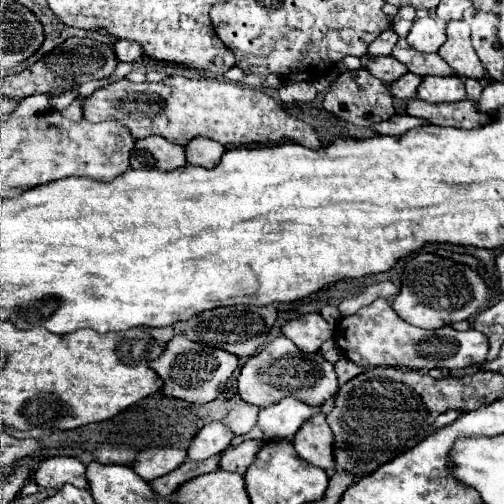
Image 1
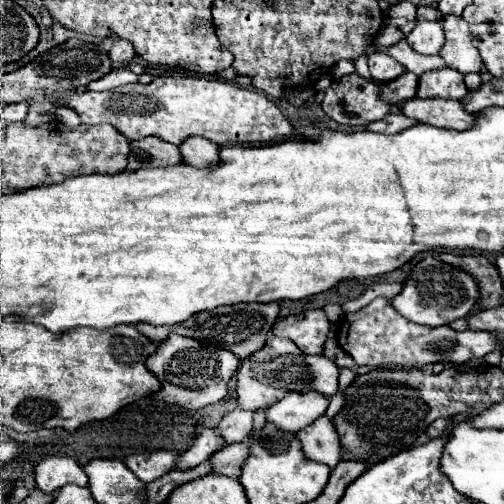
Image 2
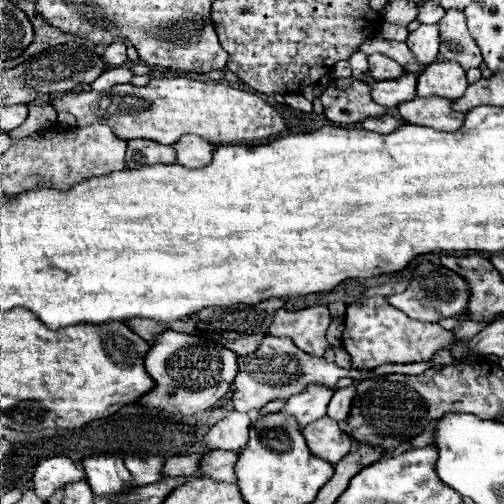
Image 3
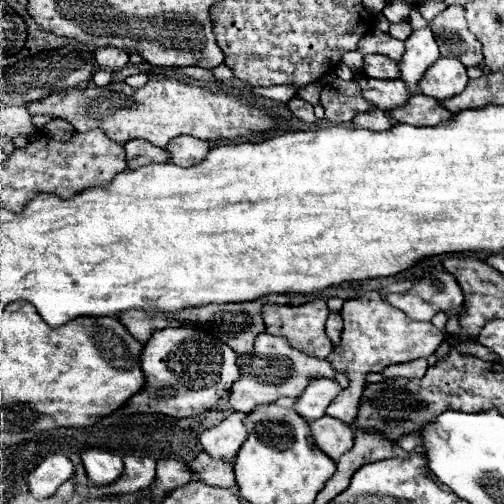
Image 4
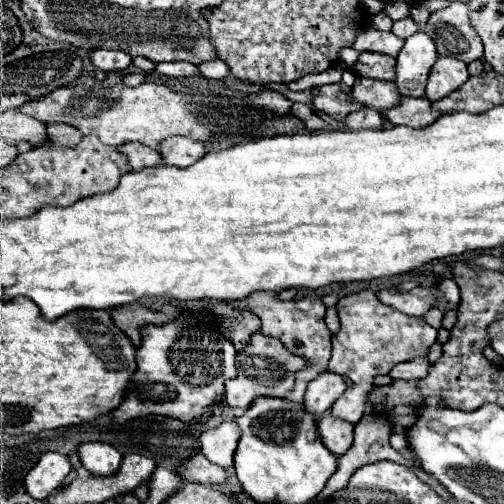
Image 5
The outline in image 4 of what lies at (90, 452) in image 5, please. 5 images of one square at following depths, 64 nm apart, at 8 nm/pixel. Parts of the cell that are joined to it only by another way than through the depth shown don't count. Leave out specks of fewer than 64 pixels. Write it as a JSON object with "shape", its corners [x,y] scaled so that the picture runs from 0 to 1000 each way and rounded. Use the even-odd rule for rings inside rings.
{"shape":[[[167,893],[163,921],[190,968],[218,964],[222,956],[238,952],[238,944],[246,940],[242,909],[234,901],[206,897],[206,893]]]}

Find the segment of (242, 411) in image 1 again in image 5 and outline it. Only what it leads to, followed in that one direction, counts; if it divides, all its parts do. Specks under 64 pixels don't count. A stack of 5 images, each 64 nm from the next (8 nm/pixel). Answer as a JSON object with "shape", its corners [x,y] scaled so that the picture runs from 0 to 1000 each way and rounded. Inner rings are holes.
{"shape":[[[456,829],[437,845],[401,857],[397,865],[401,901],[440,929],[456,929],[464,921],[464,893],[472,877],[476,877],[476,849],[468,841],[468,829]]]}

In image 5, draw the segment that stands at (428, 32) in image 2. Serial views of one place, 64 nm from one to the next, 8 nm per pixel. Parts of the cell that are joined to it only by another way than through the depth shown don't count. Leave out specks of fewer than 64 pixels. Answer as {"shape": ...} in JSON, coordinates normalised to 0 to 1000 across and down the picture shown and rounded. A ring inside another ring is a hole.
{"shape":[[[825,63],[806,79],[802,95],[790,107],[786,127],[786,167],[798,190],[841,190],[845,159],[857,127],[865,123],[869,103],[861,79],[845,63]]]}

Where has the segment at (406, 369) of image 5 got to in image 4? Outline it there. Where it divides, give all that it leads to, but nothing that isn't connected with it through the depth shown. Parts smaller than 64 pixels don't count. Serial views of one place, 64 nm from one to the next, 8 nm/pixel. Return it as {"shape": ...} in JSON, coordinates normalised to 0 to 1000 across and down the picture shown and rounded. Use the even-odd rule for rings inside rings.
{"shape":[[[817,714],[817,718],[802,718],[802,722],[778,722],[766,726],[754,742],[762,750],[786,750],[786,746],[802,746],[802,750],[837,750],[845,742],[849,718],[845,714]]]}

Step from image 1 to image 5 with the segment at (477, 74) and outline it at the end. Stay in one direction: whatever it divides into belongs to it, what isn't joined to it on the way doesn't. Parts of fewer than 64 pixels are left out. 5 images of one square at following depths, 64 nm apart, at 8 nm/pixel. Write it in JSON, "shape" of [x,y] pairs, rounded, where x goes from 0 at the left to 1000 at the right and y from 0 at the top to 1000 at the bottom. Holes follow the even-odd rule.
{"shape":[[[897,4],[889,16],[853,28],[841,63],[861,79],[873,111],[897,111],[933,127],[956,119],[956,79],[929,40],[929,12]]]}

